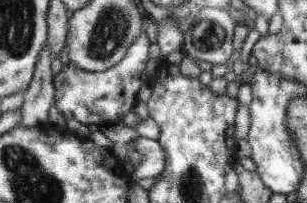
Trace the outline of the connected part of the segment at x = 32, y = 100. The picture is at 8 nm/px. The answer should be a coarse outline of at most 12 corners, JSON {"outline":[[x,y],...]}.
{"outline":[[45,42],[24,90],[18,128],[47,121],[54,103]]}

